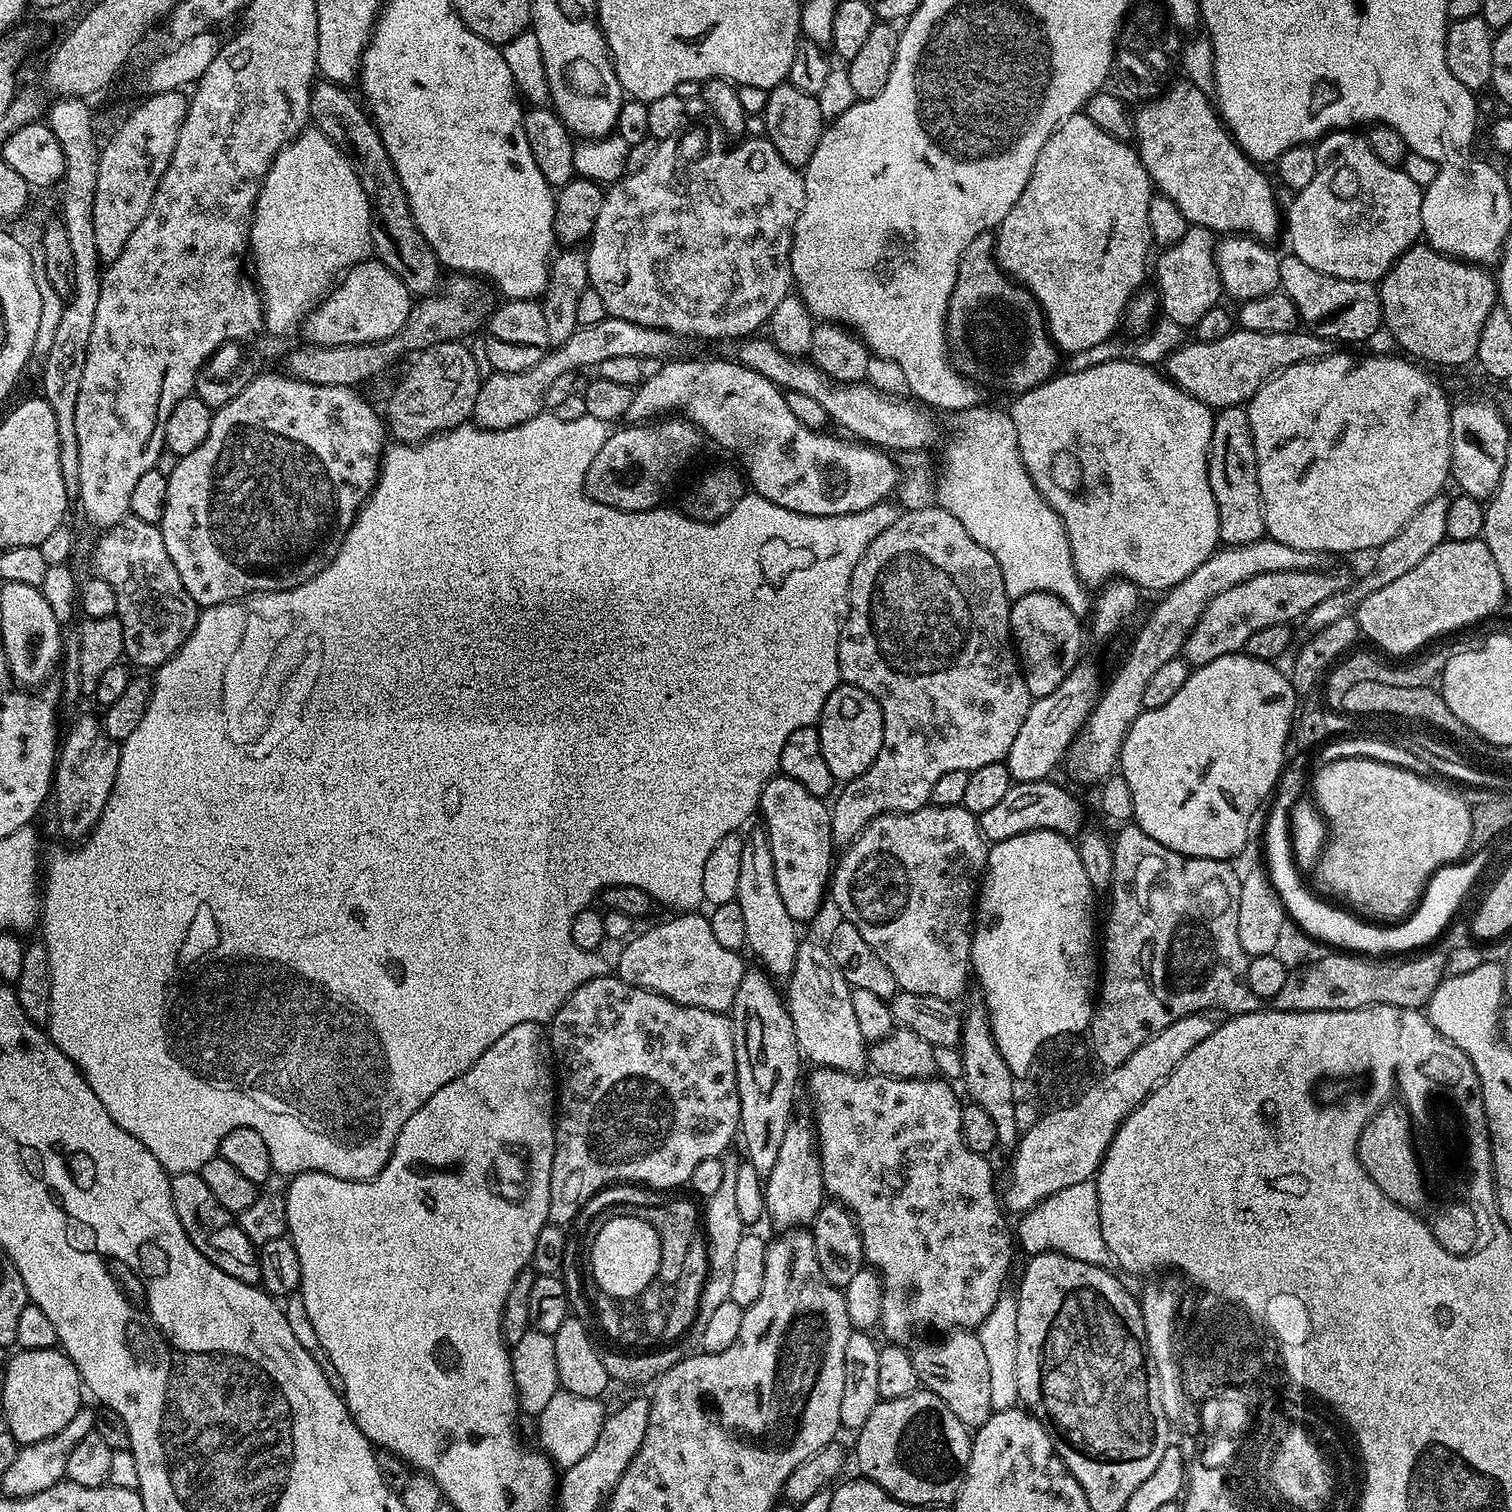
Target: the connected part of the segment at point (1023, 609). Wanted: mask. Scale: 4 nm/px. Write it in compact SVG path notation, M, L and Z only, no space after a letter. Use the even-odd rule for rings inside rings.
M1049 592L1026 594L1011 601L1010 626L1014 647L1024 673L1024 681L1034 698L1058 690L1066 674L1070 674L1070 670L1081 663L1080 624L1081 617L1072 613L1066 602Z

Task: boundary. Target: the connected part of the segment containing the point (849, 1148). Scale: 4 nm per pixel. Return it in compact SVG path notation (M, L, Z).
M817 1067L815 1071L816 1073L808 1080L808 1088L816 1099L814 1127L818 1137L824 1191L833 1201L843 1204L856 1217L864 1247L864 1259L875 1269L883 1283L884 1297L879 1327L884 1328L885 1334L888 1335L887 1339L892 1342L908 1342L904 1340L910 1339L915 1332L920 1332L931 1324L941 1324L944 1330L979 1329L980 1323L990 1314L990 1310L994 1310L994 1306L1005 1291L1004 1279L1007 1278L1008 1267L1012 1264L1014 1236L1011 1231L1008 1233L1009 1217L1002 1207L1001 1193L996 1193L996 1180L992 1177L989 1157L983 1152L970 1150L970 1146L966 1146L962 1138L962 1100L956 1097L956 1092L952 1089L955 1087L943 1078L903 1080L893 1076L868 1076L869 1074L821 1067Z

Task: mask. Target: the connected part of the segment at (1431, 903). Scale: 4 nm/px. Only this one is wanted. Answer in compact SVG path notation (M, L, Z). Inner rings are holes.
M1478 851L1471 853L1463 862L1448 864L1446 867L1438 869L1431 876L1419 904L1412 913L1404 918L1408 924L1408 928L1404 928L1404 936L1400 936L1400 932L1396 932L1392 924L1380 924L1376 932L1392 932L1392 940L1388 940L1388 944L1392 944L1392 948L1361 948L1358 954L1380 958L1421 949L1418 947L1432 941L1447 926L1478 876L1493 858L1494 854L1490 851Z

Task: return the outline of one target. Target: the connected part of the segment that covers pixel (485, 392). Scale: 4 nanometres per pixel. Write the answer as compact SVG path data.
M608 315L594 326L579 327L565 344L557 344L549 350L534 366L521 372L497 372L492 376L485 375L480 381L478 398L474 401L472 420L476 427L494 430L510 430L530 418L541 415L545 407L544 399L550 382L562 378L562 374L573 370L595 369L606 358L623 356L629 358L659 357L664 358L672 353L674 337L670 332L657 328L643 328L634 322L626 322L617 316Z

